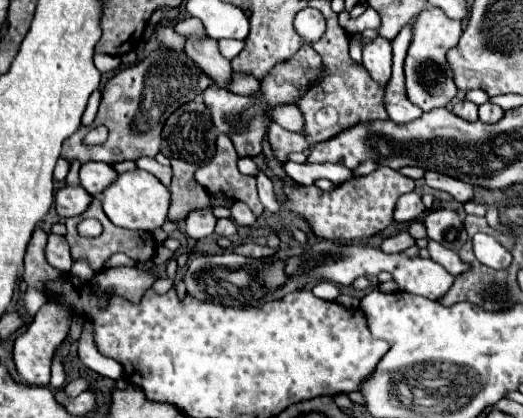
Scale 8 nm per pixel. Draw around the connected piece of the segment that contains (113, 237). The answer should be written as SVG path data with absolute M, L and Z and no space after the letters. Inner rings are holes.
M95 196L93 202L91 202L91 206L89 206L81 216L77 216L77 218L75 218L75 216L73 216L73 218L67 218L67 220L65 220L65 226L67 226L67 236L65 236L65 238L67 238L67 242L69 242L73 262L77 262L77 260L87 260L93 272L105 270L105 262L107 262L113 254L117 254L117 252L123 252L123 254L127 254L127 256L137 256L137 260L141 260L141 262L149 260L149 258L155 254L155 240L153 240L151 234L147 234L147 232L141 234L141 232L135 232L135 230L117 228L117 226L113 226L113 224L109 222L109 218L105 216L105 212L101 210L101 196ZM83 218L97 218L97 220L103 224L103 234L101 234L99 238L83 238L83 236L79 236L75 228L77 228L77 224L79 224Z

